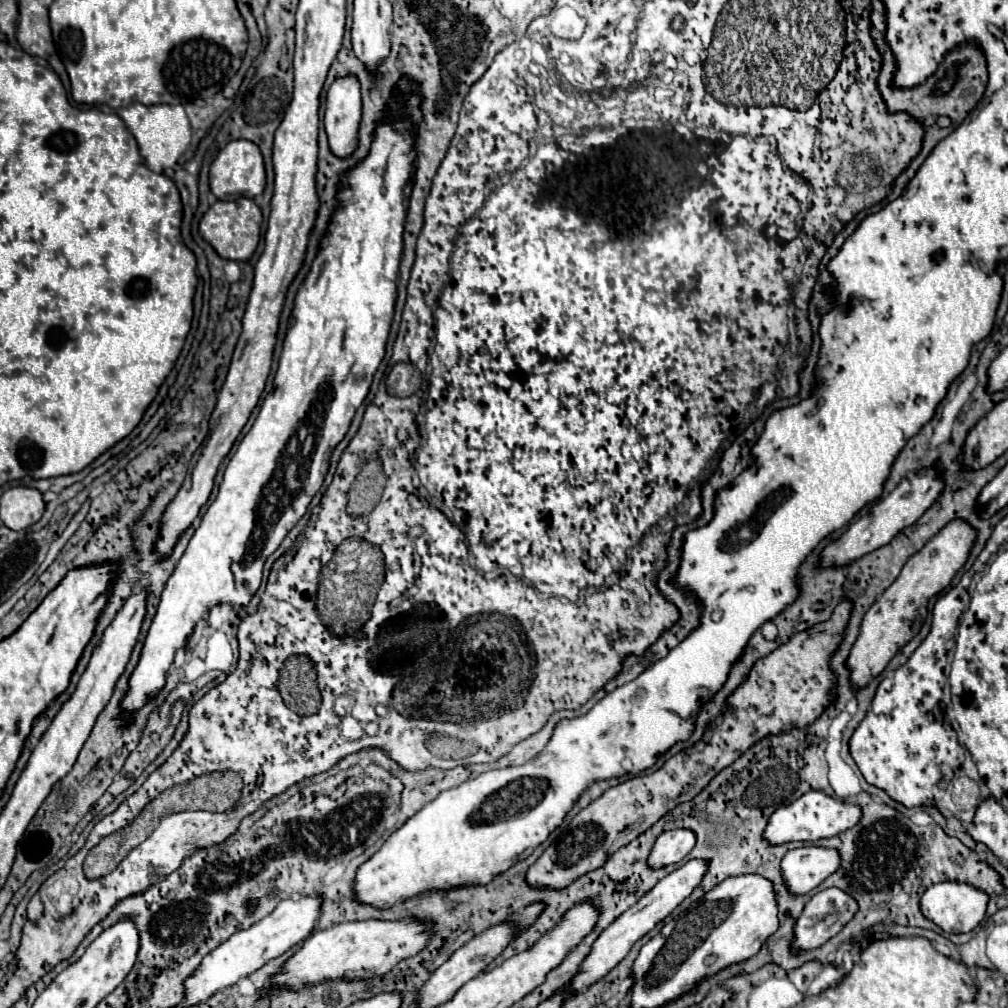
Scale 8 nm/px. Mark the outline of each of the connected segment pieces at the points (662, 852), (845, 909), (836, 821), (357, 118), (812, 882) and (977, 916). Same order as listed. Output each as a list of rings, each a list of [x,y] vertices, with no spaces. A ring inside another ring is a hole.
[[[669,830],[663,832],[649,858],[647,858],[647,866],[657,870],[657,868],[665,868],[669,864],[679,864],[695,846],[695,834],[691,830]]]
[[[827,888],[817,892],[807,906],[803,908],[803,914],[797,918],[797,924],[793,928],[793,940],[791,940],[791,952],[805,952],[823,946],[829,938],[833,938],[857,912],[857,902],[841,892],[839,888]]]
[[[811,790],[803,794],[801,798],[797,798],[793,804],[777,808],[777,812],[769,816],[765,832],[763,832],[763,840],[767,840],[773,846],[787,844],[787,842],[817,842],[821,838],[831,838],[843,830],[853,828],[859,822],[859,818],[861,818],[859,806],[841,802],[823,792]]]
[[[353,76],[339,78],[329,88],[323,122],[333,156],[349,158],[357,148],[361,122],[359,82]]]
[[[803,846],[789,850],[781,860],[781,878],[793,896],[817,888],[839,866],[839,854],[831,848]]]
[[[941,882],[929,886],[923,896],[921,896],[921,912],[927,920],[935,922],[943,932],[951,934],[963,934],[971,932],[985,916],[987,908],[987,894],[969,886],[969,884],[959,884],[959,882]]]

